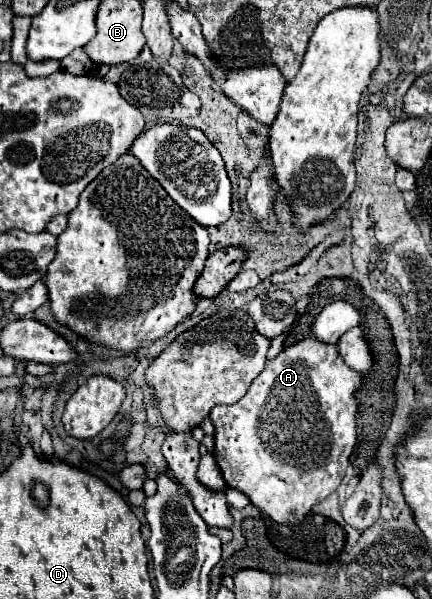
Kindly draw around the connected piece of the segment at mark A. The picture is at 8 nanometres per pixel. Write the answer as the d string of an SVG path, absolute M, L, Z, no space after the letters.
M305 338L281 350L267 362L265 370L253 380L249 392L237 404L217 404L211 408L209 418L215 426L213 456L227 486L243 492L255 508L277 524L301 524L315 504L337 490L345 476L357 440L355 392L359 386L361 374L339 358L335 344Z

